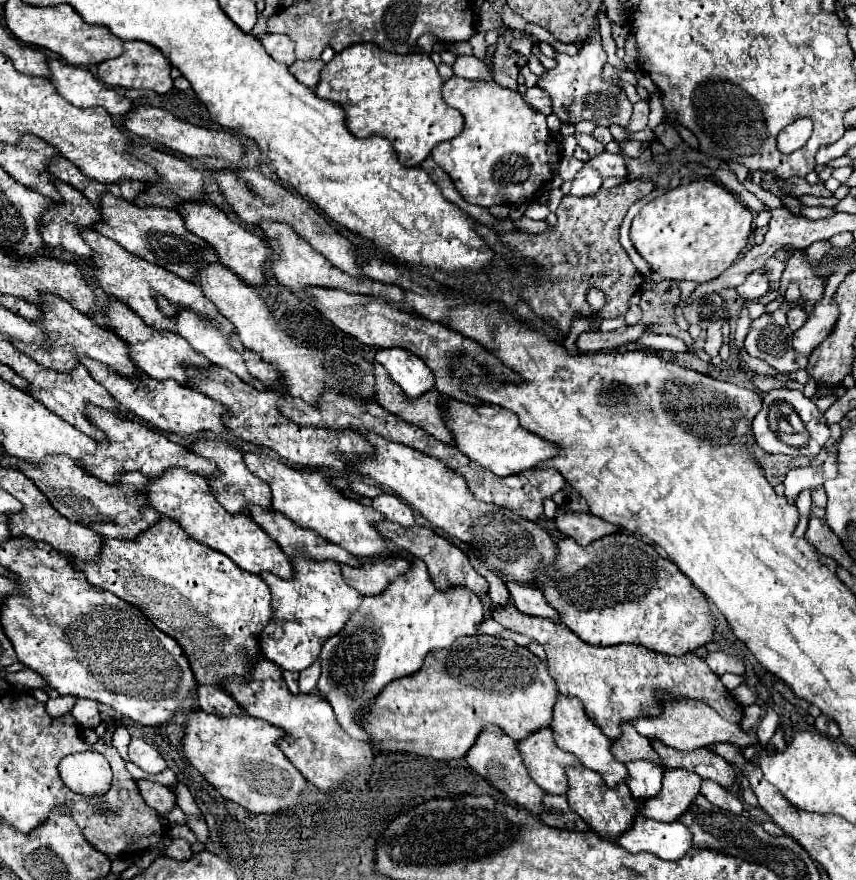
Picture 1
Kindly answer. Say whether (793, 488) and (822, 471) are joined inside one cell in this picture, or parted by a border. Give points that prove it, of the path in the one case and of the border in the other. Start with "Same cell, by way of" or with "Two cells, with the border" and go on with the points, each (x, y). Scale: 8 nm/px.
Same cell, by way of (810, 481)

